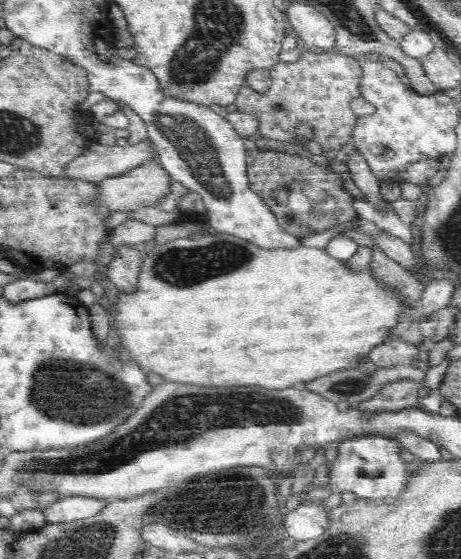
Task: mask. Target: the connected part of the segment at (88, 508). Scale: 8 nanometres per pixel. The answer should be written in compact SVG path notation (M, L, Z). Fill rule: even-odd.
M83 495L64 496L52 506L42 511L45 520L50 523L68 523L86 519L100 513L106 507L104 499L84 497Z

